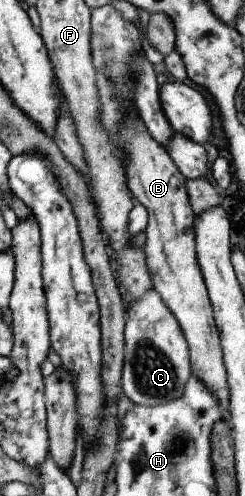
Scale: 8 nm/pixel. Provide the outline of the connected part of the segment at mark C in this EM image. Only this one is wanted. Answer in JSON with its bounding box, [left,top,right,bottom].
[121,289,192,407]

